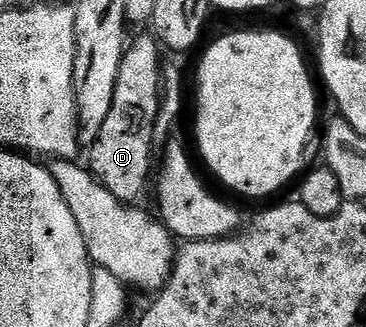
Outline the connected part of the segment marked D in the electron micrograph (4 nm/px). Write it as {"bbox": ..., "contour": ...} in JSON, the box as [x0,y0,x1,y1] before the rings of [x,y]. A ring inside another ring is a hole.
{"bbox":[87,36,163,203],"contour":[[[148,36],[137,37],[134,41],[132,38],[126,48],[123,63],[119,63],[119,79],[115,83],[115,99],[111,99],[111,111],[99,130],[99,139],[87,149],[89,172],[111,191],[111,195],[115,195],[115,199],[126,203],[140,202],[145,180],[148,177],[150,180],[155,169],[153,136],[163,92],[163,49],[156,36]]]}

